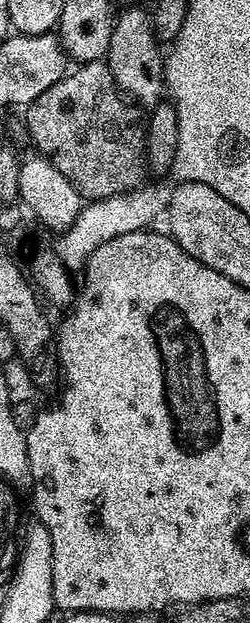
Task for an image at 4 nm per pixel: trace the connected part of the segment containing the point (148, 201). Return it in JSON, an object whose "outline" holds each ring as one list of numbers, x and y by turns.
{"outline":[[155,180,155,183,141,184,139,187,123,193,120,196,110,196,107,199,95,200,86,203,79,212,78,218,74,220,71,228,66,229,57,243,57,250,66,267,73,272,82,271,86,267,88,258,97,247,121,234,144,231,153,220,157,219,170,209,174,183,169,180]]}

